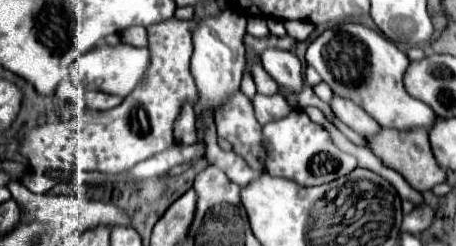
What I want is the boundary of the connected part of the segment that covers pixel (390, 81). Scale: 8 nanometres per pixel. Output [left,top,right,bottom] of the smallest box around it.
[307,24,435,130]

